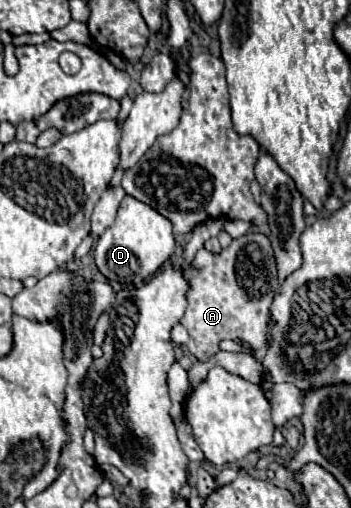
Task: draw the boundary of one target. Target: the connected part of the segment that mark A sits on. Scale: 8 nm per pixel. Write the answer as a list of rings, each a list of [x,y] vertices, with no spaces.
[[[247,232],[245,236],[235,238],[231,246],[217,256],[201,248],[193,260],[189,284],[189,302],[181,324],[191,336],[187,348],[199,362],[205,362],[219,352],[219,342],[225,338],[241,338],[253,346],[255,358],[265,356],[269,306],[279,288],[273,248],[265,234]]]

